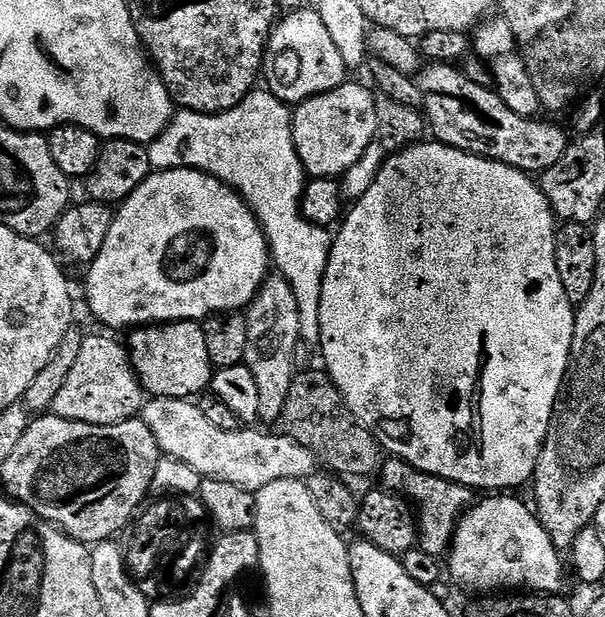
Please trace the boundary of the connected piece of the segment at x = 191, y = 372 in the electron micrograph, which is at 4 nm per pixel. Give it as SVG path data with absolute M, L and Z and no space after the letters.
M191 320L169 322L147 330L136 330L126 347L132 358L132 367L142 379L145 389L156 396L169 396L172 402L200 398L212 387L214 361L209 333L200 329L199 323Z

